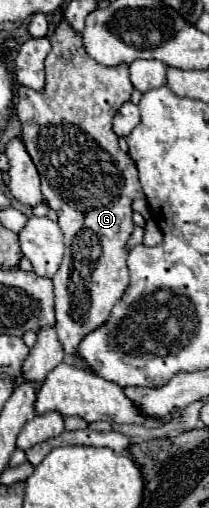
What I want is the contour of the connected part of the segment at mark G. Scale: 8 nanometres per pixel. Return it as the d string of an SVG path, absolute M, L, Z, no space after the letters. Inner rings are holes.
M61 19L51 37L51 51L45 59L45 75L47 81L43 91L19 89L17 115L21 119L25 147L41 175L43 197L47 205L57 211L59 227L65 235L65 257L53 277L55 319L57 335L65 353L75 355L79 341L107 321L113 305L123 297L129 285L127 241L135 227L131 221L131 203L143 197L143 189L133 159L119 149L117 135L113 133L113 117L117 109L129 101L133 85L129 81L129 65L97 65L97 61L85 53L81 33L77 33L67 19Z

